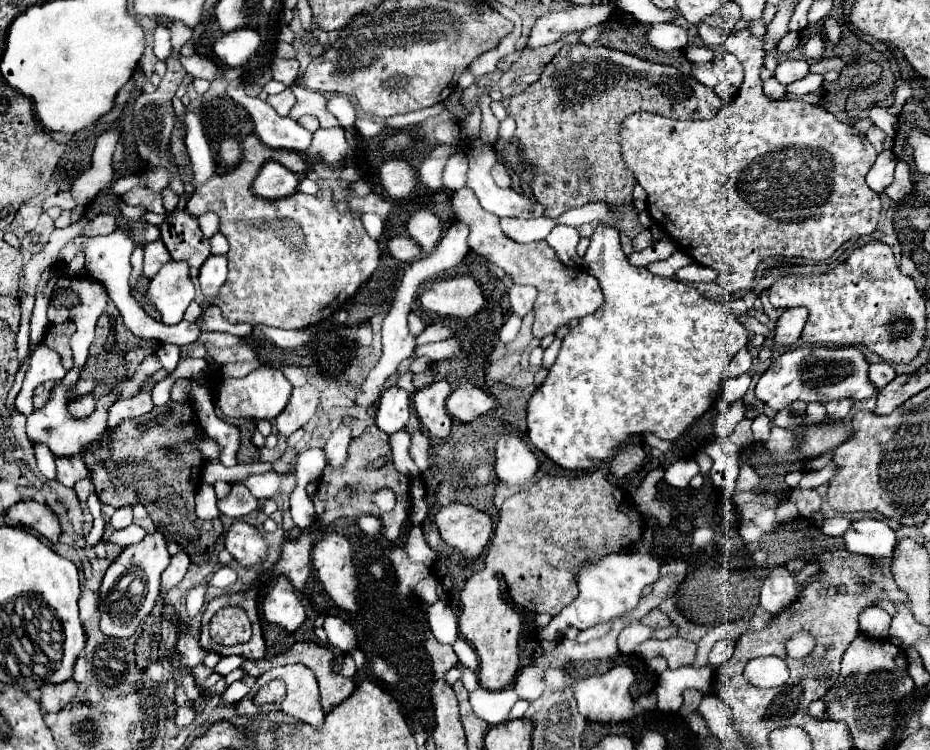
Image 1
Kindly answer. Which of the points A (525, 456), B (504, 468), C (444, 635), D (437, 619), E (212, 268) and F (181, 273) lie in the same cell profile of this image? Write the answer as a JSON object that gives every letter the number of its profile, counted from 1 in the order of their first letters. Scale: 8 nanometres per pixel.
{"A":1,"B":1,"C":2,"D":2,"E":3,"F":4}

